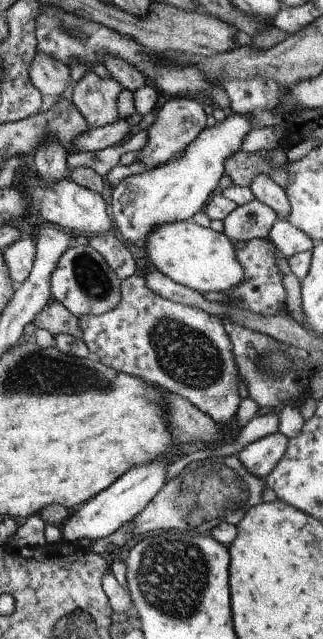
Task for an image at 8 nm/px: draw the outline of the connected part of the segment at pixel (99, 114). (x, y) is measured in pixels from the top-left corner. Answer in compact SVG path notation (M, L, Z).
M88 71L74 86L71 101L87 120L90 129L100 128L121 118L117 102L123 90L120 82L105 71Z

